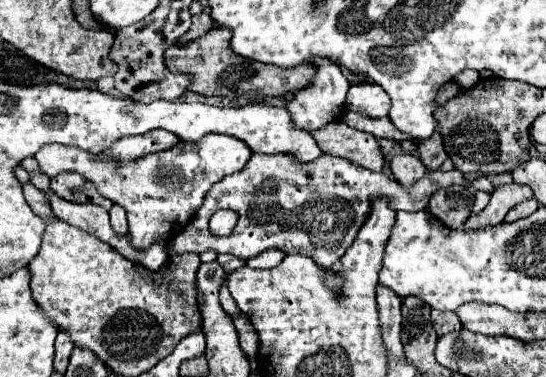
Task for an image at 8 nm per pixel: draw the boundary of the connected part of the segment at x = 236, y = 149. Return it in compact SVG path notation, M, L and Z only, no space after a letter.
M205 135L195 143L179 141L167 151L141 157L141 161L133 161L129 165L105 161L103 153L95 155L65 145L45 145L35 155L41 171L49 177L75 171L89 179L103 197L125 207L135 249L147 249L157 239L173 239L189 223L189 219L195 217L205 193L223 177L241 171L249 157L249 147L229 135Z

